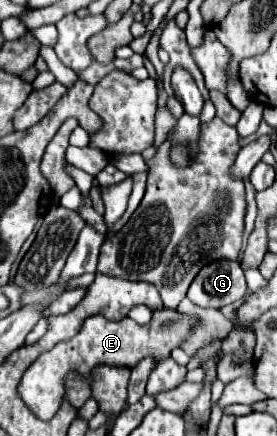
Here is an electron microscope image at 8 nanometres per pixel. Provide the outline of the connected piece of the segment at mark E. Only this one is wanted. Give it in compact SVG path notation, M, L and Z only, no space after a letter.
M168 308L156 312L156 318L152 318L150 324L146 324L146 326L140 326L130 318L124 318L120 322L112 322L112 320L106 320L102 314L90 316L84 320L80 332L74 338L58 342L54 348L50 348L48 352L40 354L34 360L34 364L24 372L20 386L18 386L18 392L20 392L22 400L28 404L28 408L40 420L50 420L60 406L62 394L66 392L64 378L70 374L70 370L78 370L78 374L88 384L92 384L90 374L100 364L132 368L146 356L168 358L172 348L180 346L180 342L188 334L188 326L190 326L188 316L178 314L176 310L168 310Z

